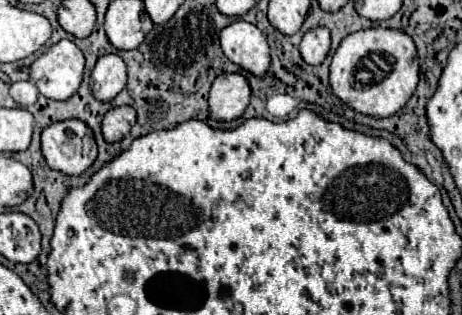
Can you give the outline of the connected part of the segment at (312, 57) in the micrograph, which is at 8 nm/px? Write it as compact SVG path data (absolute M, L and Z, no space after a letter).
M314 27L310 29L302 43L300 43L300 55L308 65L320 65L330 51L330 31L326 27Z

